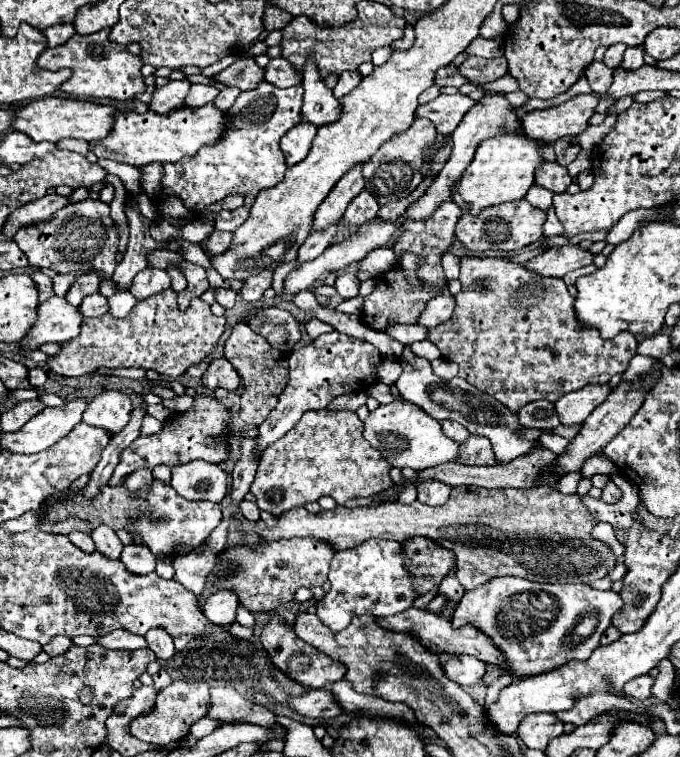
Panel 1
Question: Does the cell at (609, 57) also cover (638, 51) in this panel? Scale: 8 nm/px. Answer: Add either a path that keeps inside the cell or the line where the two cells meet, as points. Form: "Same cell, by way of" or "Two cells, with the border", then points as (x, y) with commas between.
Two cells, with the border (619, 69), (621, 61), (624, 57), (624, 52), (627, 50), (627, 47)

